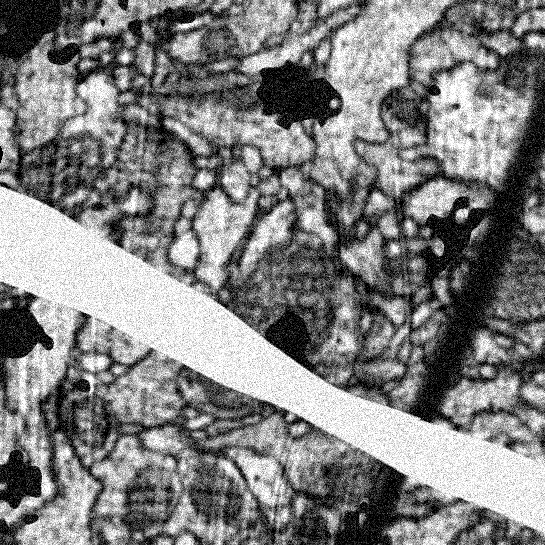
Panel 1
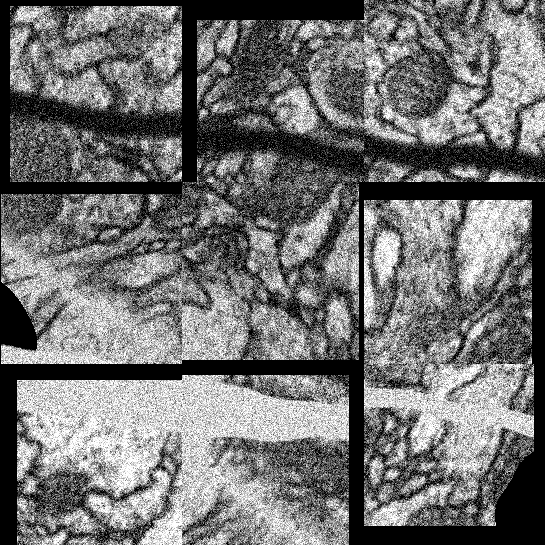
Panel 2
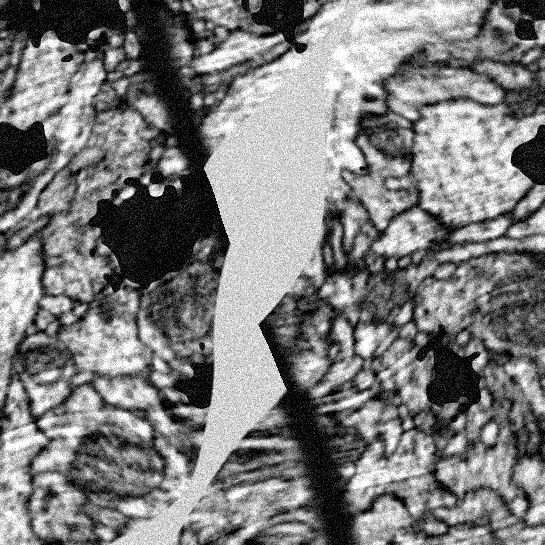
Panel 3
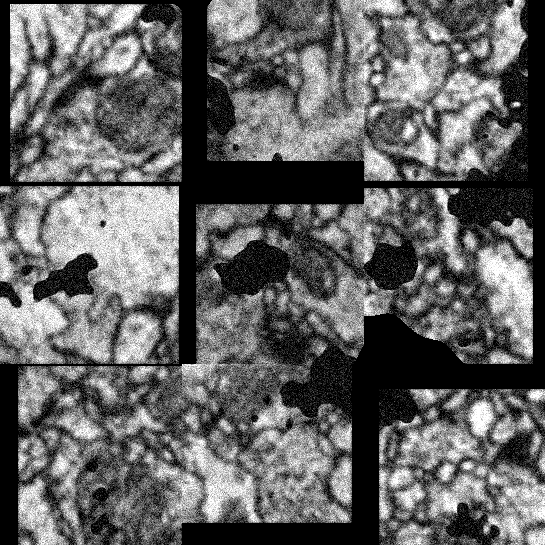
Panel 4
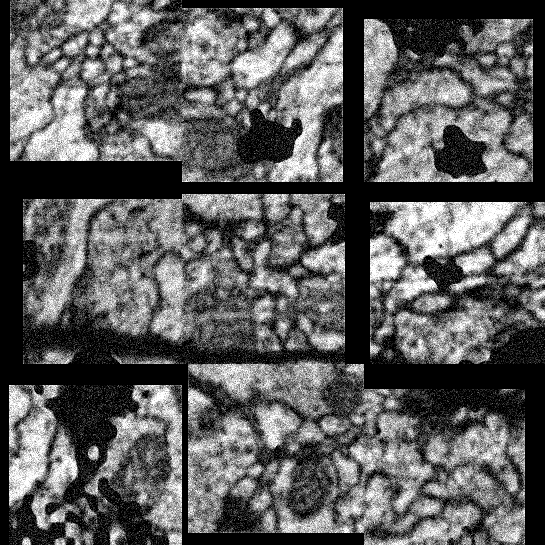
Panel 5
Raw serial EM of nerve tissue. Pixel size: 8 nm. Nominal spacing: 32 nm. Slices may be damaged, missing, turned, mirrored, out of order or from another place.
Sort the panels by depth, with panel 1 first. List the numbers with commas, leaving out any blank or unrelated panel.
1, 2, 3, 4, 5

